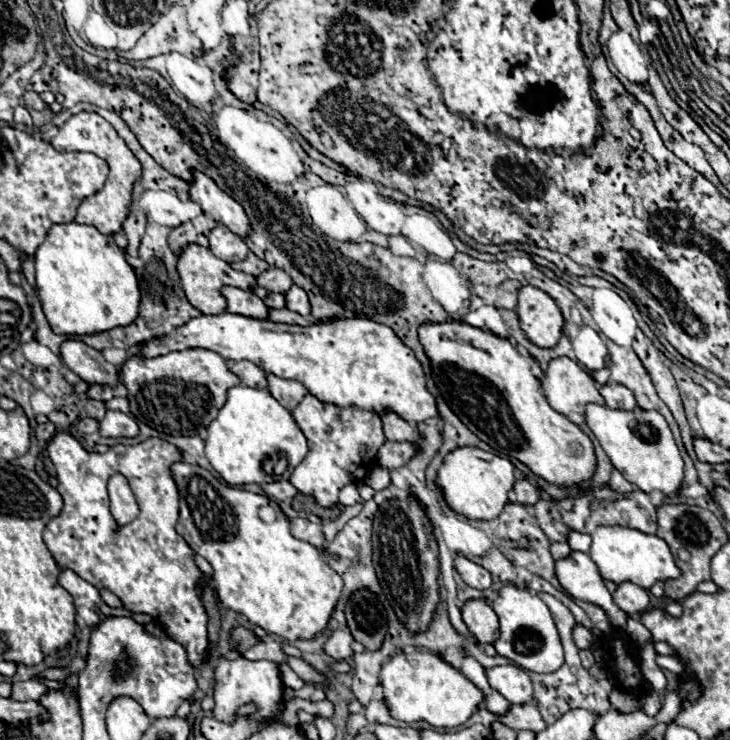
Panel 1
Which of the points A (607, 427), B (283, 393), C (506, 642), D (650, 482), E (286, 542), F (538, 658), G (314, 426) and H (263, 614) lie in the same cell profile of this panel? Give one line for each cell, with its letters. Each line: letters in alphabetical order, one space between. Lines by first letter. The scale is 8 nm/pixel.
A D
B
C F
E H
G

